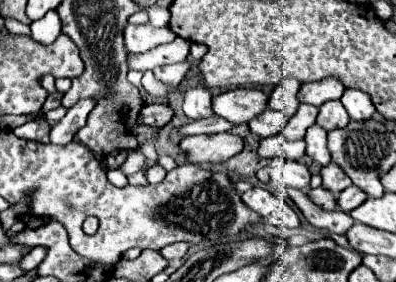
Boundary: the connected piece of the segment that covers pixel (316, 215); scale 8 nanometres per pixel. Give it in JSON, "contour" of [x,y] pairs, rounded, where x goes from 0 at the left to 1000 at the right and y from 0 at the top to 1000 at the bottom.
{"contour":[[[725,667],[725,688],[755,730],[755,745],[775,773],[775,787],[790,794],[801,816],[836,823],[836,830],[876,830],[876,816],[891,801],[891,773],[876,752],[861,752],[861,745],[826,752],[826,745],[795,730],[795,723],[785,723],[770,674]]]}

